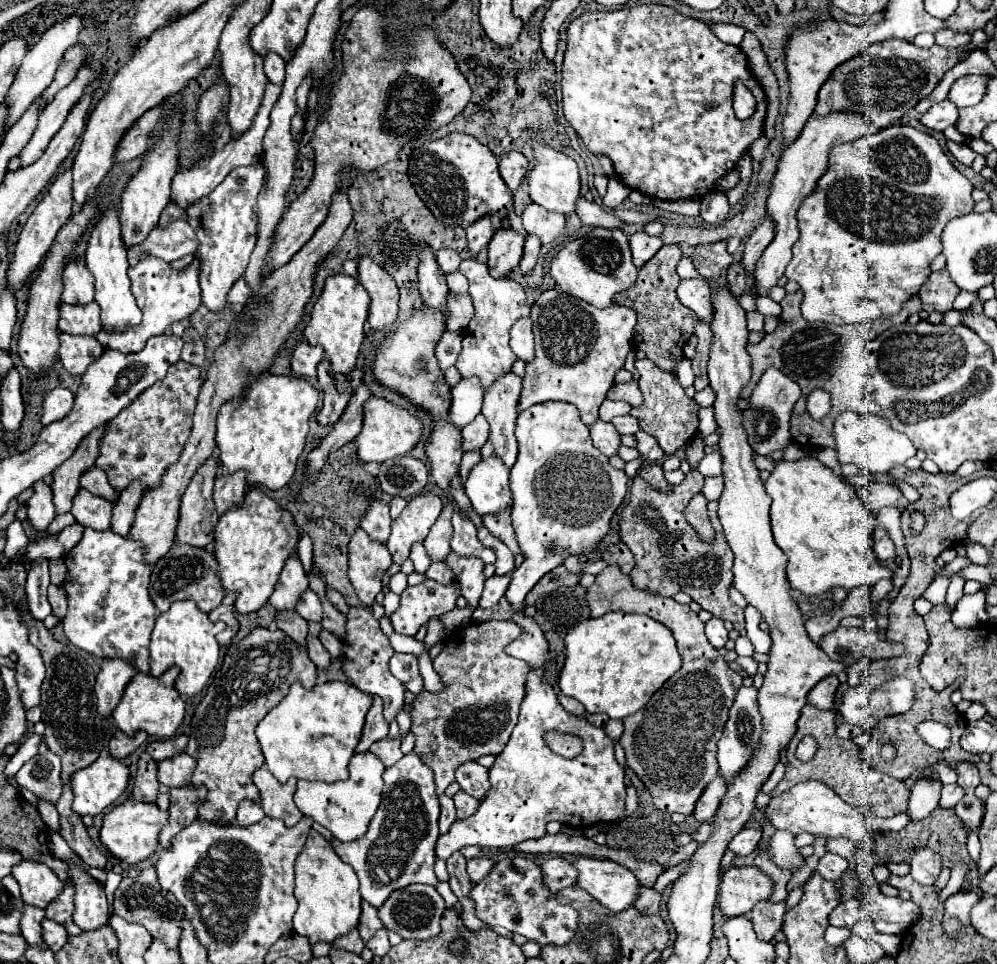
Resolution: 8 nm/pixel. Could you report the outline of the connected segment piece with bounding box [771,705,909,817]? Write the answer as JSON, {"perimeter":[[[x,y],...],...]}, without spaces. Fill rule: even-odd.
{"perimeter":[[[813,705],[803,707],[801,717],[797,721],[797,733],[795,733],[791,745],[787,747],[789,765],[787,765],[785,777],[771,791],[771,795],[779,795],[801,781],[815,779],[815,781],[821,781],[827,787],[831,787],[841,799],[845,799],[845,803],[849,803],[853,807],[869,807],[869,811],[873,811],[873,815],[877,815],[877,817],[893,817],[893,815],[905,813],[907,801],[909,801],[909,787],[903,781],[893,779],[891,775],[871,769],[861,755],[861,747],[857,747],[851,739],[843,741],[843,739],[835,737],[835,729],[837,729],[837,725],[835,725],[833,711],[821,711]],[[805,735],[811,735],[817,741],[817,753],[809,763],[801,763],[795,757],[795,749]]]}

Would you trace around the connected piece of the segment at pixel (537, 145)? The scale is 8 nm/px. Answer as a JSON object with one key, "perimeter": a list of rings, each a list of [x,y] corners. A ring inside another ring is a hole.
{"perimeter":[[[537,131],[531,133],[529,137],[531,137],[529,145],[531,145],[535,163],[529,169],[525,181],[529,185],[531,201],[549,209],[549,211],[557,211],[557,213],[565,213],[565,215],[575,211],[575,201],[579,197],[579,169],[577,169],[577,163],[571,157],[547,147],[543,143],[543,137]]]}

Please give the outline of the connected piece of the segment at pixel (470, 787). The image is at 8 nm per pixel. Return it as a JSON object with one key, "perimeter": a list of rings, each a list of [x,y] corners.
{"perimeter":[[[469,761],[469,763],[461,765],[461,767],[457,767],[455,781],[461,785],[461,789],[465,793],[469,793],[471,797],[475,797],[479,801],[483,801],[487,797],[487,791],[491,787],[489,769],[485,769],[477,761]]]}

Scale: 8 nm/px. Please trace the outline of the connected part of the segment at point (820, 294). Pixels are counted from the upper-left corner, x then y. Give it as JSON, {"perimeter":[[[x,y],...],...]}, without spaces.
{"perimeter":[[[893,125],[893,127],[885,127],[869,137],[851,141],[851,143],[843,143],[833,147],[833,151],[829,153],[829,167],[825,171],[825,175],[817,181],[817,187],[813,189],[813,195],[807,195],[807,199],[801,203],[799,211],[797,211],[797,219],[799,219],[799,239],[793,245],[793,259],[787,265],[785,275],[789,277],[789,281],[797,281],[801,285],[803,291],[803,303],[801,303],[801,313],[805,319],[809,321],[825,321],[825,323],[835,323],[835,325],[853,325],[853,323],[861,323],[861,321],[869,321],[869,319],[879,319],[883,315],[895,315],[901,311],[901,305],[911,299],[921,285],[929,279],[931,275],[931,261],[941,253],[941,233],[943,227],[959,215],[967,215],[973,211],[975,201],[971,199],[971,191],[973,185],[967,181],[967,177],[963,177],[953,163],[949,161],[949,157],[943,153],[943,149],[939,147],[937,139],[929,133],[917,131],[913,127],[907,125]]]}

